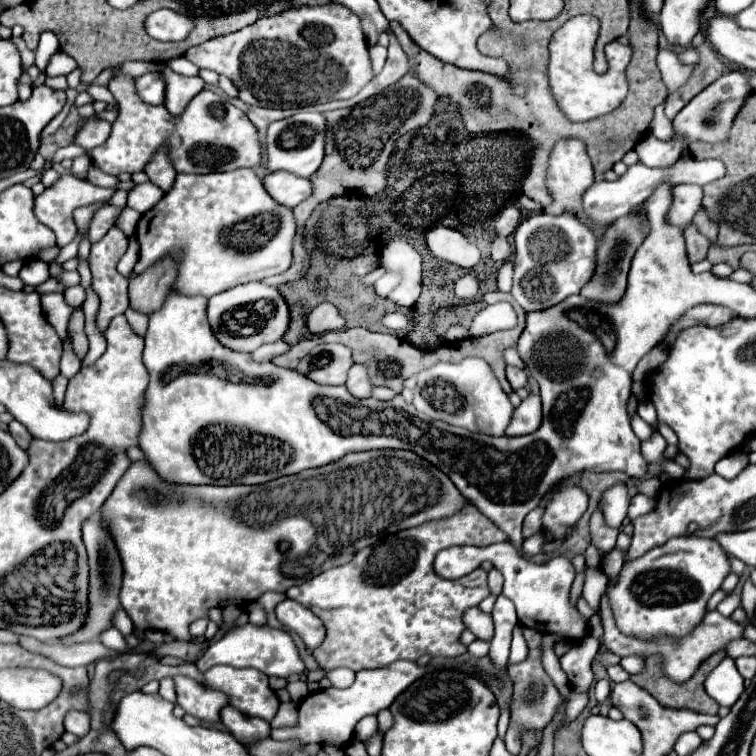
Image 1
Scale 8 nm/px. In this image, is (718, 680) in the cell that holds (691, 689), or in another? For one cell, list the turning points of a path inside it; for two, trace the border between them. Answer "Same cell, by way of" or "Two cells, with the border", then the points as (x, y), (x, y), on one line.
Two cells, with the border (721, 707), (706, 692), (704, 682), (712, 673), (712, 670), (727, 657)

